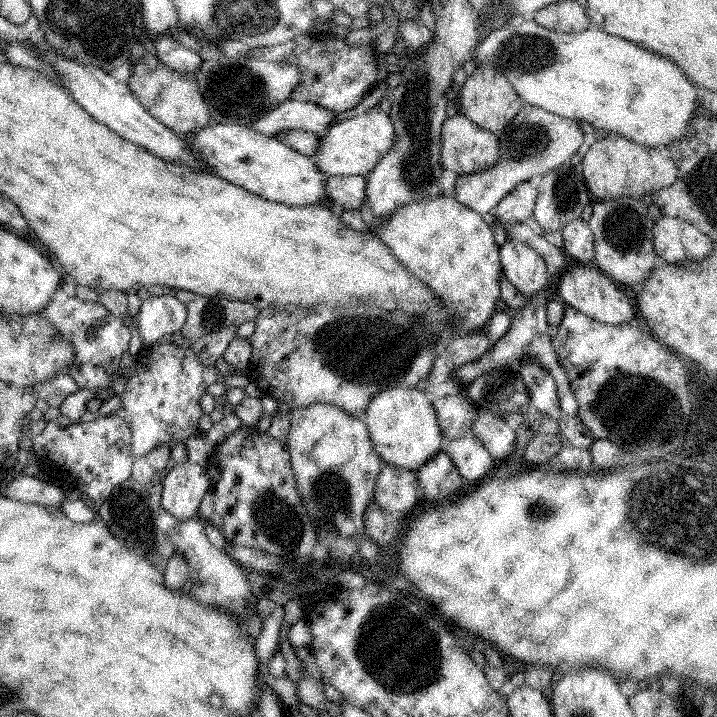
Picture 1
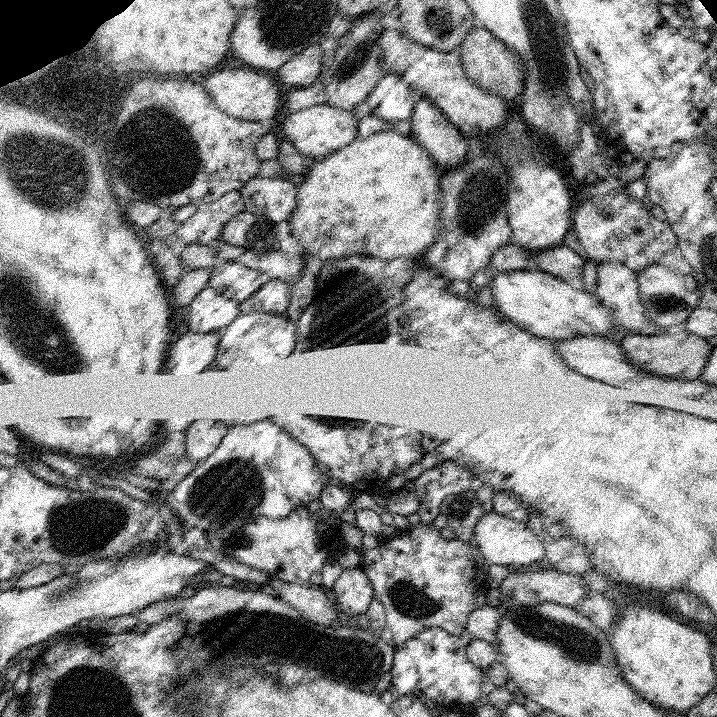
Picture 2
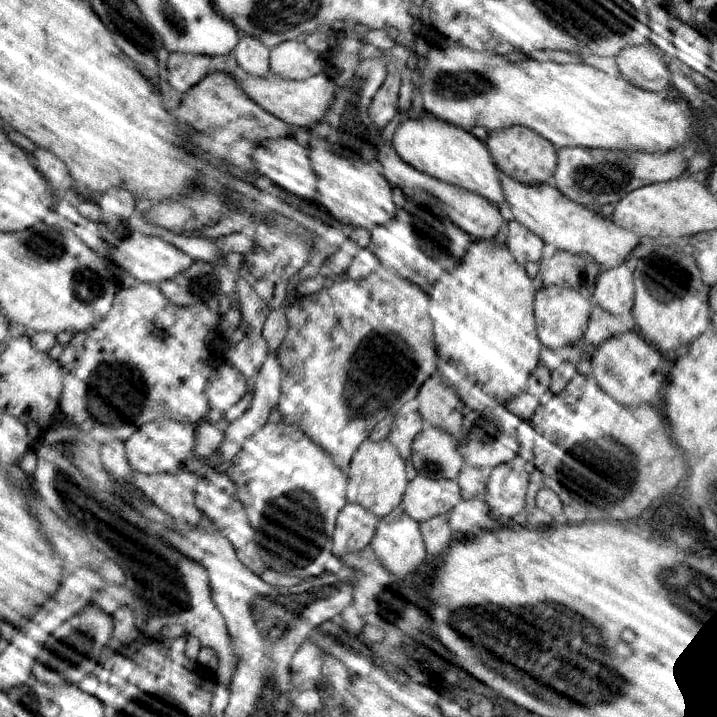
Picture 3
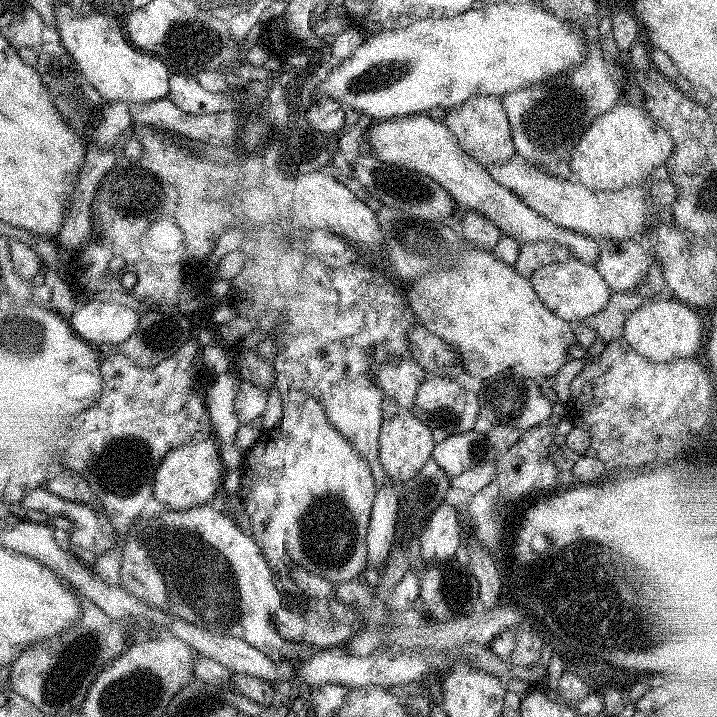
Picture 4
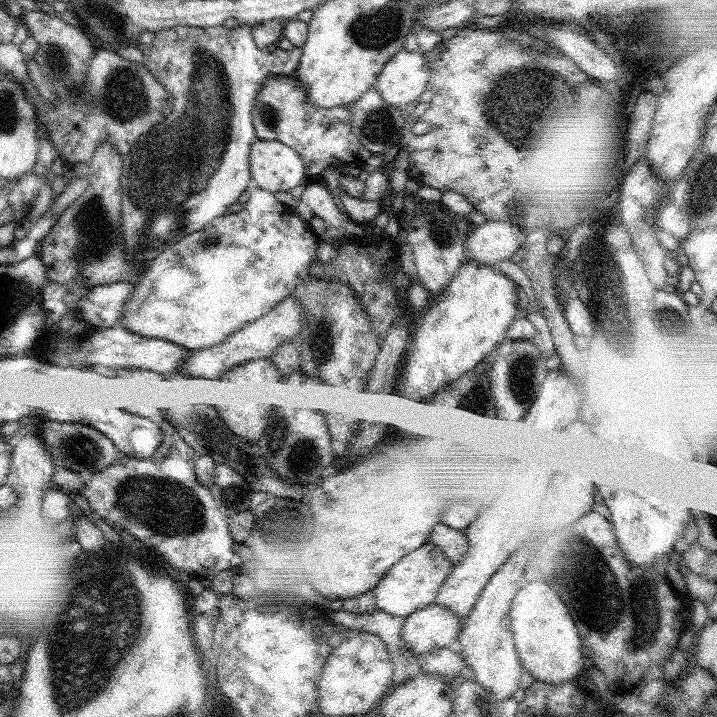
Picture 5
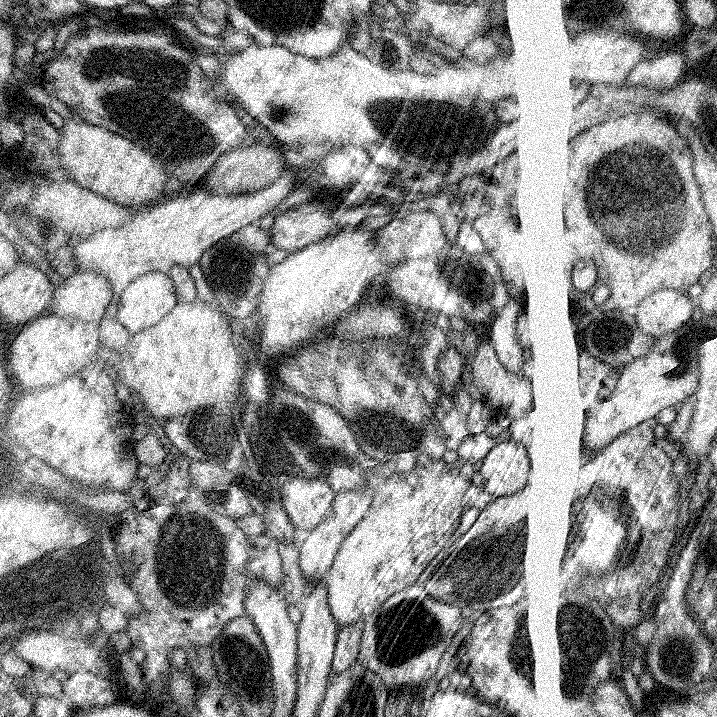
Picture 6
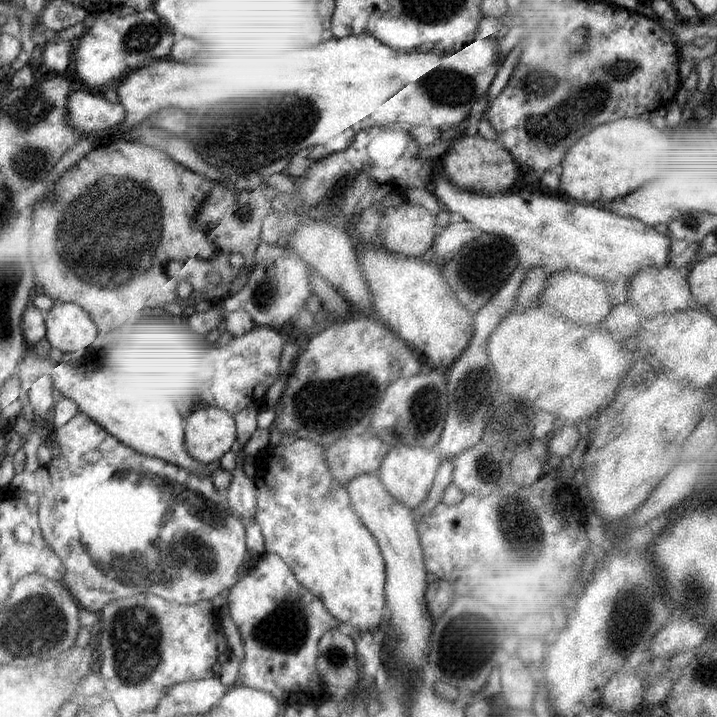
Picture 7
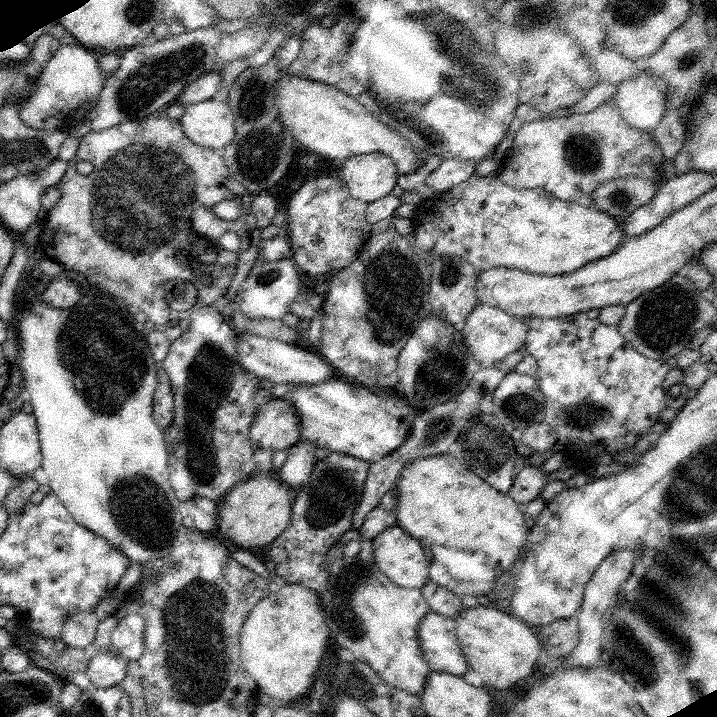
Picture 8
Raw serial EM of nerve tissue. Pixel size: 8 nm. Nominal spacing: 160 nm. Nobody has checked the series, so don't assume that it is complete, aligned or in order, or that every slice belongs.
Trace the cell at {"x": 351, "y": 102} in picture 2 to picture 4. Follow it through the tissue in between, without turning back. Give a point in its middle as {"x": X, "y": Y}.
{"x": 534, "y": 254}

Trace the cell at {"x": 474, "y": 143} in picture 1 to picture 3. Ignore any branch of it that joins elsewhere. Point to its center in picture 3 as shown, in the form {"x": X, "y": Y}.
{"x": 574, "y": 228}

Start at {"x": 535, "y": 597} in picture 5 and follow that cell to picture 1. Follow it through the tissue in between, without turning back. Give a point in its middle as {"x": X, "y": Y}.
{"x": 611, "y": 168}

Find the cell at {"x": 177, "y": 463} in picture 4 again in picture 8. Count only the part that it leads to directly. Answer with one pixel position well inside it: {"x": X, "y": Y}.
{"x": 369, "y": 177}

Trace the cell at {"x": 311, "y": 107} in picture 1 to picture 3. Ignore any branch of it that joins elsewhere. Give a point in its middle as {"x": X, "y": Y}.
{"x": 299, "y": 104}

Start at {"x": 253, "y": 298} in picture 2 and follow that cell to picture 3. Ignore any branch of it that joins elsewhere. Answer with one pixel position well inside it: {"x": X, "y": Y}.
{"x": 404, "y": 429}

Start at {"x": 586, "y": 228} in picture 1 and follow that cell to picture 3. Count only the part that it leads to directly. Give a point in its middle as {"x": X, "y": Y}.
{"x": 614, "y": 289}

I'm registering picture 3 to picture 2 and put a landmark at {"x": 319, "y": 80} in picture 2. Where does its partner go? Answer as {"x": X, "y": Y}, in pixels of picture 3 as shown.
{"x": 595, "y": 278}

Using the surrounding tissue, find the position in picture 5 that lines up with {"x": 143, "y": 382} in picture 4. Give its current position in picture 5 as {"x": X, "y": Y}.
{"x": 342, "y": 126}

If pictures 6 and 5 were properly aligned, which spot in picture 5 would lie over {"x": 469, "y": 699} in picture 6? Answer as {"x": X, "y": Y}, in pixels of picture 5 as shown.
{"x": 34, "y": 158}

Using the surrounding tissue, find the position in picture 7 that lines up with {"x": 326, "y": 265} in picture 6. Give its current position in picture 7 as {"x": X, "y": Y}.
{"x": 383, "y": 265}

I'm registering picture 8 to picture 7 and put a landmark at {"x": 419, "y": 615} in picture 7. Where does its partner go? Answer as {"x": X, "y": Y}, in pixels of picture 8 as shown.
{"x": 619, "y": 291}

